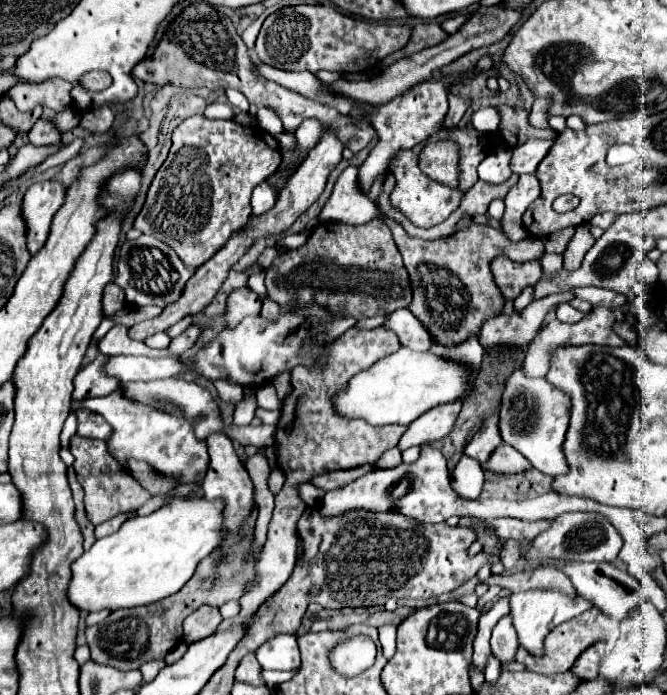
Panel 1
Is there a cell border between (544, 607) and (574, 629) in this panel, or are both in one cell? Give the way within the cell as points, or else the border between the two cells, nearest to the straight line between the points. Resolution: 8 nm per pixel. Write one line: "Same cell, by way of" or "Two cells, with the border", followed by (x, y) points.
Two cells, with the border (520, 647), (535, 658), (545, 657), (544, 641), (548, 637), (549, 632), (553, 628), (560, 626), (563, 622), (577, 617), (592, 607)

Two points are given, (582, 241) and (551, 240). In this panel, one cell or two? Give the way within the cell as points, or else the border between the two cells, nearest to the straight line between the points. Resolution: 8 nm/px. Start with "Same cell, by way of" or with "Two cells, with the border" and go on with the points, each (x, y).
Two cells, with the border (564, 253), (567, 249), (568, 243), (571, 241), (571, 238), (575, 235), (576, 227)

